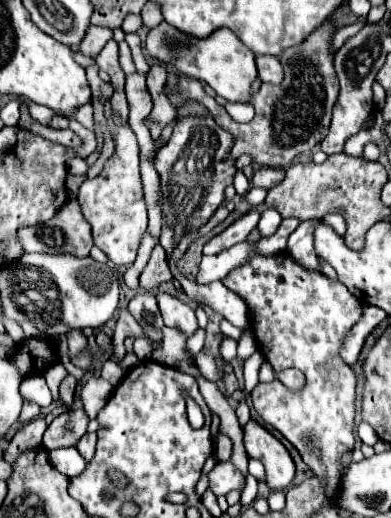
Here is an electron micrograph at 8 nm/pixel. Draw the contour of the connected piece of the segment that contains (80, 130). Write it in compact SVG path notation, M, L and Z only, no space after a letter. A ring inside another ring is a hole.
M71 119L71 125L69 125L69 129L71 131L75 131L75 135L79 135L81 139L83 139L83 145L77 149L77 155L79 157L89 157L93 151L95 151L95 147L97 147L97 139L95 139L95 135L93 135L93 131L89 131L89 129L85 129L79 121L75 121L75 119Z

